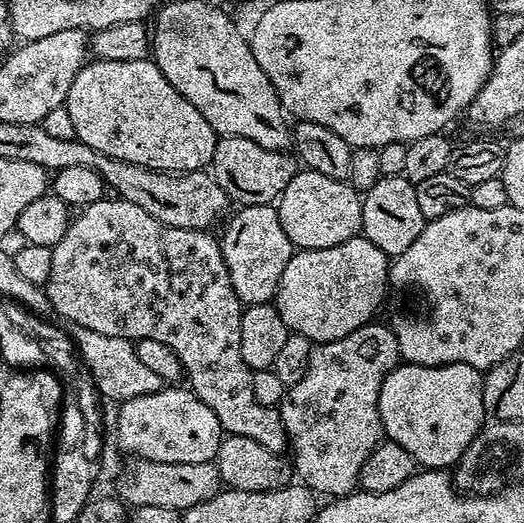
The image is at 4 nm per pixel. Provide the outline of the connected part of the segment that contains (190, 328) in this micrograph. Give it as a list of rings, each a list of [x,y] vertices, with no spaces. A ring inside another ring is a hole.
[[[102,199],[84,206],[80,210],[81,213],[72,218],[67,227],[67,231],[63,235],[63,239],[59,239],[59,243],[51,246],[53,254],[51,255],[51,275],[49,282],[43,286],[48,304],[53,305],[53,309],[61,317],[66,317],[70,321],[70,326],[78,329],[90,329],[91,331],[99,331],[99,335],[111,335],[112,337],[128,337],[134,342],[147,339],[159,339],[159,343],[165,343],[179,359],[183,370],[184,380],[187,382],[188,388],[203,403],[207,403],[207,407],[211,407],[211,411],[215,411],[215,415],[219,419],[222,430],[226,434],[234,437],[246,437],[247,439],[255,439],[255,443],[263,443],[263,447],[267,447],[267,451],[272,453],[284,454],[287,449],[287,438],[285,436],[285,428],[281,422],[280,408],[272,405],[264,405],[255,399],[255,395],[251,391],[251,379],[253,373],[247,367],[247,363],[243,363],[243,355],[239,351],[239,327],[241,326],[241,314],[243,306],[241,300],[235,295],[235,291],[231,287],[231,279],[227,275],[227,263],[221,254],[221,243],[216,236],[212,237],[212,232],[203,229],[180,229],[179,227],[167,227],[163,223],[159,223],[159,219],[155,219],[151,215],[147,215],[147,211],[143,211],[143,207],[135,207],[135,203],[130,201],[122,201],[120,199]]]

